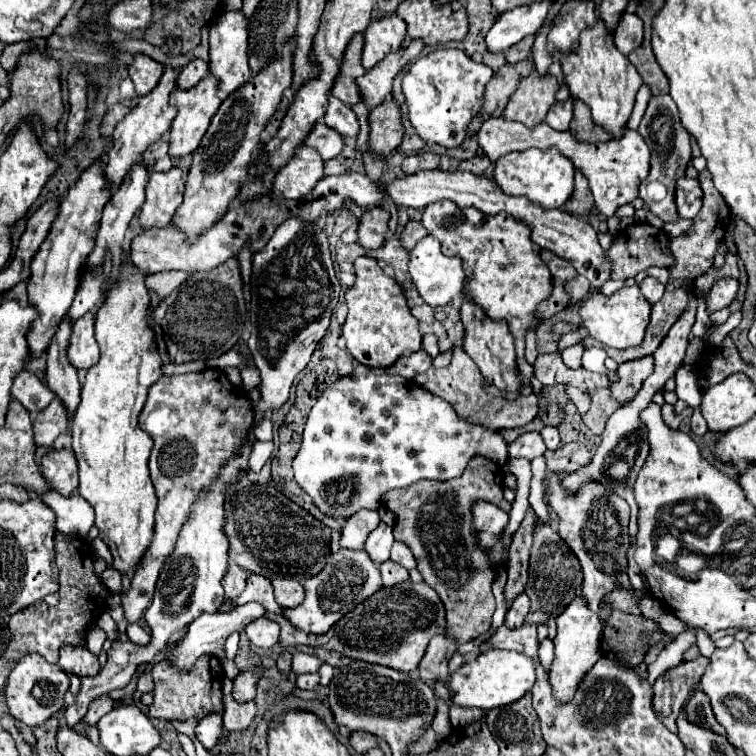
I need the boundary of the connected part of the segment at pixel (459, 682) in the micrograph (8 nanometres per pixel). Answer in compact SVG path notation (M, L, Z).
M490 648L486 652L480 652L474 660L462 664L454 674L450 674L450 682L448 682L448 690L452 692L450 704L464 706L464 708L492 710L522 698L526 692L530 692L534 680L536 680L534 664L528 656Z

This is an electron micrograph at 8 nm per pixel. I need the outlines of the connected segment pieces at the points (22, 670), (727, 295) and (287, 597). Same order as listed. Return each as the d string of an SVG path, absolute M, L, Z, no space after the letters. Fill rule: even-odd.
M28 654L10 672L4 692L6 692L6 704L14 718L18 718L28 726L40 726L66 706L64 694L68 690L70 690L70 678L60 666L46 662L44 658L40 658L40 654Z
M720 278L710 290L708 312L716 312L716 310L722 310L724 306L728 306L736 298L736 292L738 292L738 280Z
M274 578L272 580L272 586L274 586L276 602L280 606L284 606L284 608L298 606L302 602L302 598L304 598L304 588L296 580L290 580L290 578Z

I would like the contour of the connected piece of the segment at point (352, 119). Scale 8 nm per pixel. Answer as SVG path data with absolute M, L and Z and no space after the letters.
M330 96L328 106L326 106L326 114L324 114L324 122L334 128L336 132L340 132L342 136L358 136L358 118L352 112L350 106L342 104L338 98Z

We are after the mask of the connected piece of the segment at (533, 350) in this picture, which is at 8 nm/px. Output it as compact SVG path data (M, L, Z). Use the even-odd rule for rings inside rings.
M528 332L526 334L526 348L525 348L525 358L528 363L533 364L539 355L537 350L536 337L533 332Z

